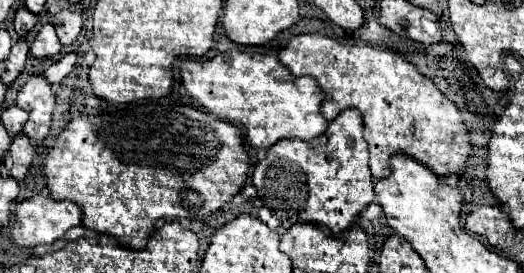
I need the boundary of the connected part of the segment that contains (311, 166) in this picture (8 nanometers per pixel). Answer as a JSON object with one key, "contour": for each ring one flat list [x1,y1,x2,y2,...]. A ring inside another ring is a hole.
{"contour":[[357,108,343,110,323,136,309,140,285,138,273,144,255,166,253,184,265,208,281,222,307,220,327,226,333,234,347,230,357,214,375,200,369,172,369,150,363,140,363,120]]}

